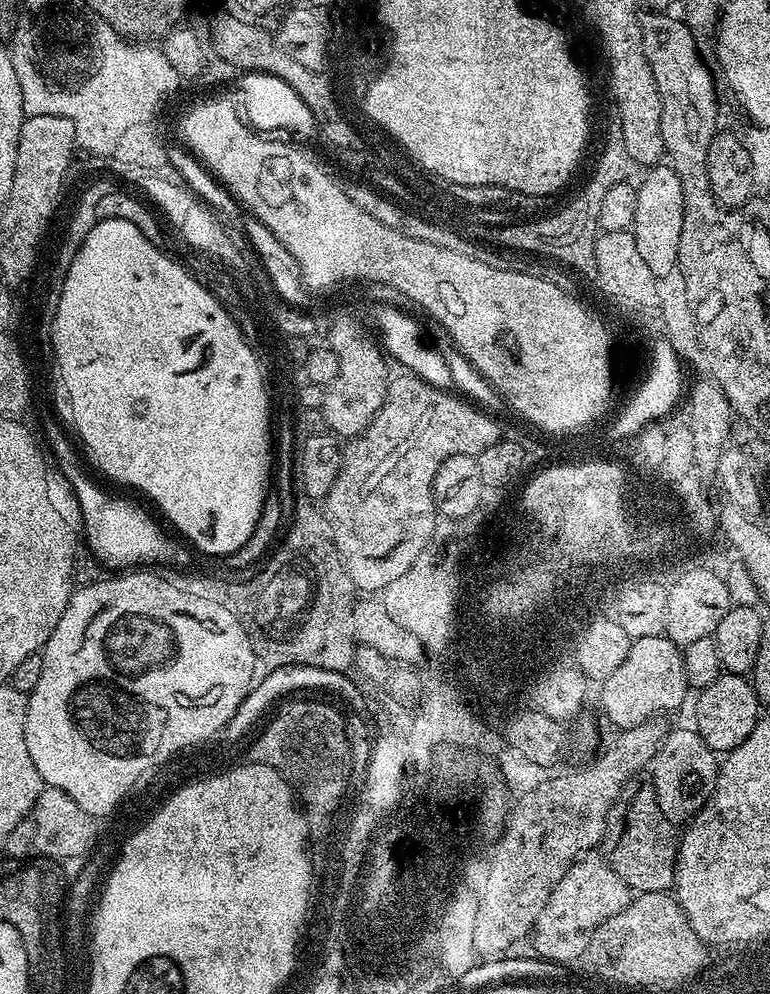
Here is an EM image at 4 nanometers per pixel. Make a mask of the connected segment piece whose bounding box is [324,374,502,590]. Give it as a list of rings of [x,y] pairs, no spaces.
[[[393,375],[389,379],[388,393],[378,414],[374,414],[370,426],[366,426],[364,433],[355,437],[349,443],[352,444],[349,448],[343,449],[340,473],[338,478],[334,478],[334,486],[330,486],[332,495],[328,497],[324,520],[328,523],[328,535],[331,536],[338,553],[343,553],[342,560],[346,562],[347,571],[362,568],[364,562],[382,556],[402,558],[400,562],[392,560],[382,564],[382,590],[385,589],[385,581],[396,576],[392,574],[396,572],[396,566],[408,567],[413,557],[420,552],[421,545],[430,542],[437,535],[438,513],[434,506],[432,487],[438,466],[454,454],[477,457],[482,450],[486,450],[486,446],[497,444],[502,439],[499,426],[492,421],[495,419],[487,411],[473,406],[459,395],[451,396],[450,393],[443,392],[442,387],[429,384],[418,375],[403,375]]]

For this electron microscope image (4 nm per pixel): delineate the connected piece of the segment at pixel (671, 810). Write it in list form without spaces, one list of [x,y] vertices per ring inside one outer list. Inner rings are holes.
[[[688,728],[671,729],[662,746],[655,752],[650,765],[650,779],[658,798],[658,806],[661,807],[662,814],[675,824],[685,823],[704,808],[716,788],[720,765],[717,753],[706,746],[700,733]]]

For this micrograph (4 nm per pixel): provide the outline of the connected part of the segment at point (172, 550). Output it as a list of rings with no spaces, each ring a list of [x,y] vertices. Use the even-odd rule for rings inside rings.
[[[76,476],[76,487],[72,493],[78,498],[80,507],[80,519],[82,521],[82,536],[86,541],[86,548],[93,552],[102,563],[112,570],[132,570],[137,566],[171,565],[172,559],[184,560],[188,556],[189,549],[176,548],[176,544],[156,525],[156,520],[148,512],[143,512],[136,504],[131,504],[128,500],[123,500],[120,496],[111,496],[108,492],[103,492],[101,485],[94,479],[90,484],[84,484],[80,476]]]

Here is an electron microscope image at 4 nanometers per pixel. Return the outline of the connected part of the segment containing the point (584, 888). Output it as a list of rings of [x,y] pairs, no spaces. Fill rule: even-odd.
[[[585,854],[572,863],[570,870],[574,870],[570,886],[558,882],[558,886],[554,886],[554,890],[546,902],[548,908],[552,904],[554,904],[554,908],[556,908],[556,904],[560,904],[562,906],[560,916],[546,916],[546,914],[558,914],[556,910],[542,912],[542,914],[538,914],[535,927],[537,933],[547,932],[544,941],[540,944],[539,957],[563,964],[569,962],[568,960],[578,959],[583,952],[585,955],[591,947],[592,937],[598,930],[598,926],[602,926],[602,922],[606,922],[606,918],[614,918],[614,914],[626,910],[626,906],[634,895],[632,889],[626,886],[626,882],[622,882],[622,878],[618,878],[618,874],[614,874],[614,870],[610,870],[603,855]]]

